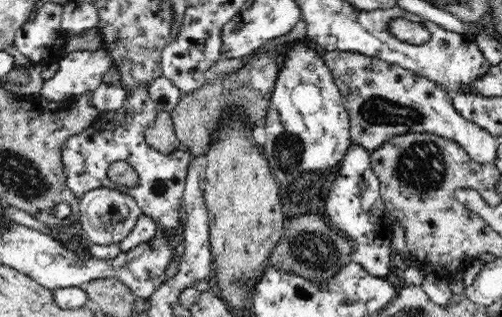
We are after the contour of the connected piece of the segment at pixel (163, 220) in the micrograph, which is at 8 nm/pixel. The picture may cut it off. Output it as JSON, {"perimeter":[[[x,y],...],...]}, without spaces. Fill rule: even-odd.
{"perimeter":[[[139,84],[127,95],[119,110],[101,113],[101,118],[81,132],[79,138],[73,135],[66,140],[62,163],[69,190],[76,197],[82,197],[96,188],[121,190],[137,201],[142,213],[157,223],[160,232],[171,232],[181,224],[183,217],[182,196],[190,154],[183,147],[165,154],[146,143],[145,129],[156,119],[158,111],[146,84]],[[117,160],[125,160],[137,171],[140,181],[136,187],[119,185],[109,180],[107,169]]]}

